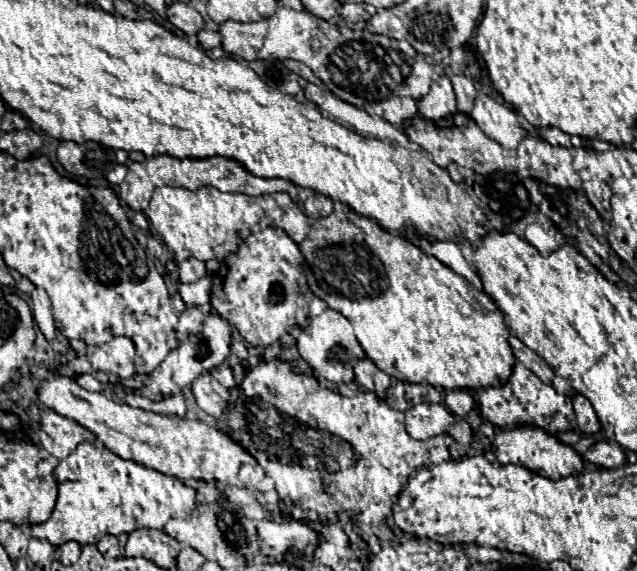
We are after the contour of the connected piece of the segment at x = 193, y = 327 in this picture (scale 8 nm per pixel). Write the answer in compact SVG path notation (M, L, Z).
M186 308L180 314L180 322L178 322L178 334L182 336L196 336L200 332L202 326L202 314L198 308Z

